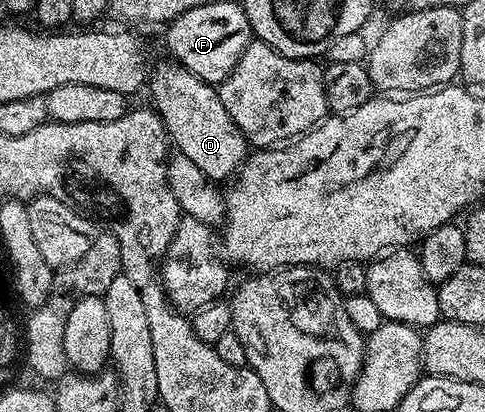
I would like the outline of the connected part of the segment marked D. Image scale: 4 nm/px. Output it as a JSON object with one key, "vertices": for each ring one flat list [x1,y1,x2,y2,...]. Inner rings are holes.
{"vertices":[[176,64,161,66,157,71,150,73,147,78,147,90,153,93,152,109,157,111,157,115,165,121,165,132,169,136,169,141,175,147,176,153,187,156,187,160,192,160,197,167,203,168,203,172,208,178,212,178,214,183,221,184,221,181,232,179,240,171,241,166,250,153,250,143,246,142,245,134,231,120,227,108,223,108,223,100,219,100,217,86,199,80,187,68]]}

